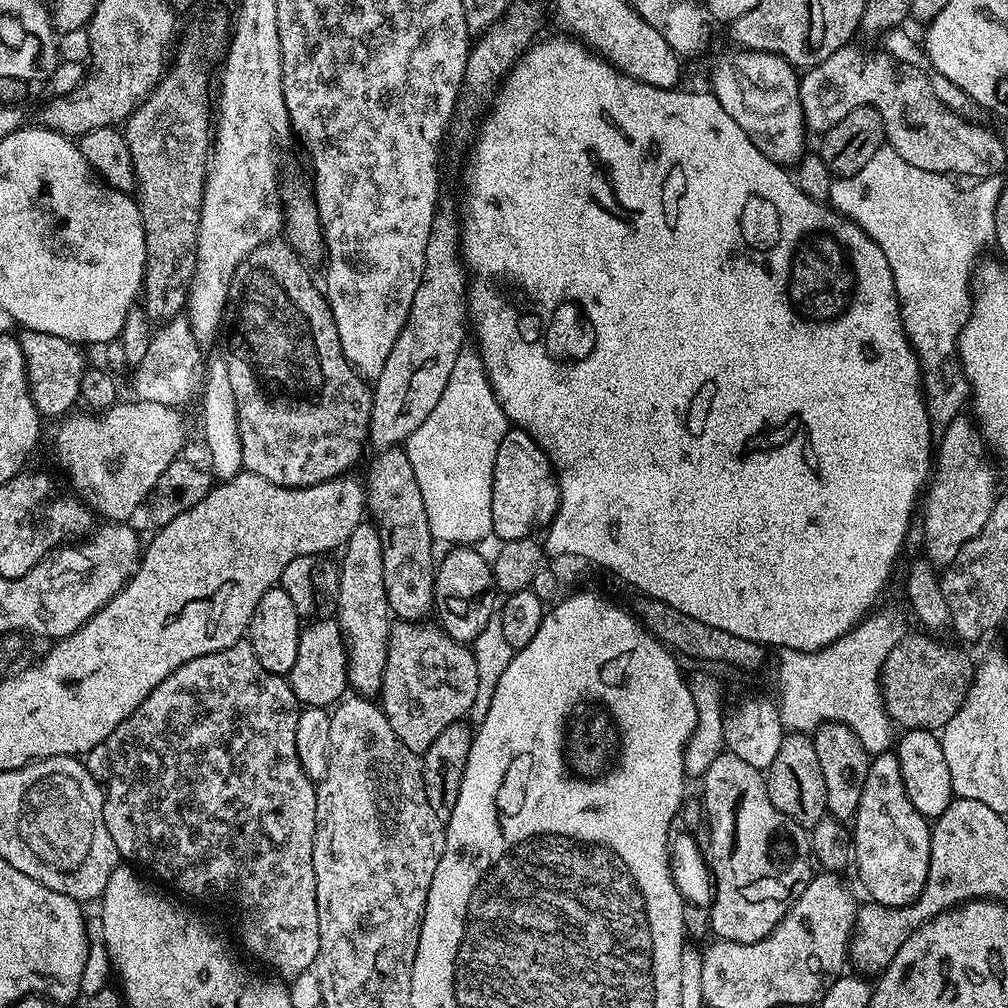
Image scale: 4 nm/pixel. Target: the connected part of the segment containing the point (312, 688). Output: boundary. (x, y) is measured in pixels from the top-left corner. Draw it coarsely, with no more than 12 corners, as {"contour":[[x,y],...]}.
{"contour":[[339,620],[301,627],[286,679],[297,701],[328,708],[349,691]]}

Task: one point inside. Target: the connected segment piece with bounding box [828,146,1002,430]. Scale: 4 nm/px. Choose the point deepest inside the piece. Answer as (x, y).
(932, 234)

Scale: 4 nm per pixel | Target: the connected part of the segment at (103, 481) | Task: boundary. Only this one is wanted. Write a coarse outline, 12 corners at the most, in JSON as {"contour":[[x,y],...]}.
{"contour":[[129,398],[56,428],[97,517],[131,521],[183,453],[179,407]]}

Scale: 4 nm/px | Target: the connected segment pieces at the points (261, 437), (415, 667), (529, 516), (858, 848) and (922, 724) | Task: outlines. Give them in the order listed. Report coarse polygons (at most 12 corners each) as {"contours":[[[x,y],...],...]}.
{"contours":[[[284,238],[234,270],[243,471],[309,488],[368,444],[372,388]],[[397,619],[378,703],[423,754],[474,705],[473,649]],[[509,427],[494,458],[492,536],[547,529],[559,508],[552,460]],[[895,751],[871,757],[854,827],[869,897],[906,907],[932,829]],[[909,633],[880,675],[891,721],[937,731],[964,704],[975,665]]]}

